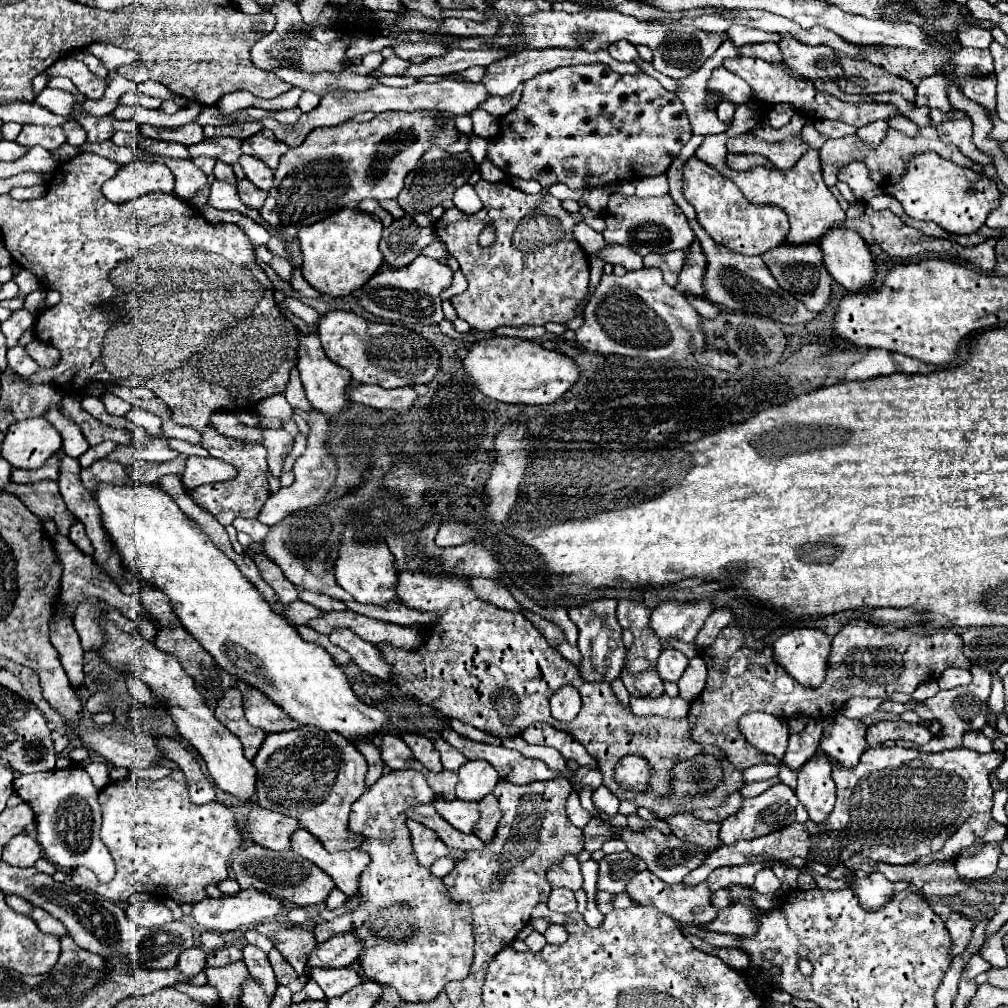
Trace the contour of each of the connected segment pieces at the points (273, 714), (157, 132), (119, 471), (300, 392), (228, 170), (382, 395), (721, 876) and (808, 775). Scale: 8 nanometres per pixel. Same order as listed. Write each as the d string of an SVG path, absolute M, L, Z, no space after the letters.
M238 682L236 688L240 688L240 692L242 692L244 712L246 712L246 720L250 726L262 728L268 734L298 728L298 724L294 720L290 720L284 710L280 710L272 700L268 700L254 686L248 686L246 682Z
M142 124L140 132L142 132L144 138L180 142L184 146L192 146L192 144L204 140L204 132L202 132L200 124L186 124L186 126L180 126L180 128L156 128L156 126L150 126L150 124Z
M98 460L94 462L90 468L82 470L82 482L84 482L84 488L88 492L96 492L94 488L100 484L100 482L112 482L114 486L124 486L130 482L128 474L126 474L126 468L118 462L108 462L108 460Z
M296 368L290 372L290 382L288 382L288 388L286 388L286 399L294 409L300 408L300 410L306 412L312 410L310 402L304 396L304 388L302 388L300 374L298 374Z
M216 162L216 166L214 166L214 176L216 176L218 180L236 182L234 172L232 172L232 166L230 166L230 164L224 164L224 162Z
M354 384L348 388L348 398L352 402L360 402L360 404L372 406L376 410L394 410L396 414L406 416L410 412L410 408L414 406L418 394L414 392L414 388L386 390L380 386Z
M754 862L754 864L746 864L746 866L718 868L708 878L708 884L714 892L720 888L730 888L730 886L752 886L754 876L764 868L770 868L770 866L764 866L764 862Z
M816 754L798 770L796 796L800 804L808 810L812 822L822 824L834 808L836 786L832 780L832 762L826 754Z

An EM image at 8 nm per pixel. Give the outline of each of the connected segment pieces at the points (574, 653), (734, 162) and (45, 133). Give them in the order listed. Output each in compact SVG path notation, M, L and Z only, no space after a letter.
M562 642L562 644L556 644L554 646L566 660L570 660L574 666L580 664L580 650L576 646L570 646L568 642Z
M728 154L728 166L732 170L750 170L754 166L766 166L774 168L770 160L766 160L760 154Z
M22 126L22 132L16 138L18 144L22 146L42 146L46 150L54 150L66 142L64 132L60 126L50 128L50 126Z

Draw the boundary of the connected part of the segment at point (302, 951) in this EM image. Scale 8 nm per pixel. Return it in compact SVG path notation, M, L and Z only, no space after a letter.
M276 920L262 922L260 926L256 926L256 930L274 942L274 946L282 952L282 956L292 964L298 974L304 974L308 956L316 946L316 938L310 930Z

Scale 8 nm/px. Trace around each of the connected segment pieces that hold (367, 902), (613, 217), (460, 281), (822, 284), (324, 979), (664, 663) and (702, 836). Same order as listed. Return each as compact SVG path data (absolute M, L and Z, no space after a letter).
M400 770L390 772L376 780L354 804L350 812L350 832L364 836L364 842L358 846L360 852L370 854L370 864L360 876L362 902L350 912L352 914L352 932L364 942L360 954L360 966L368 980L376 984L392 986L402 1000L406 1002L430 1002L434 1000L448 982L462 980L468 976L472 954L474 954L474 936L472 936L472 910L466 902L454 902L446 892L442 878L436 878L428 868L422 868L416 862L412 850L410 834L406 828L406 810L418 804L430 804L434 800L434 790L428 786L422 772Z
M612 194L608 208L606 208L606 224L608 226L604 230L604 240L608 246L622 244L640 256L684 250L694 240L694 232L686 220L686 216L674 204L670 194L648 196L648 198Z
M461 270L454 272L451 285L444 289L440 295L442 300L446 300L449 296L454 296L464 292L467 288L467 280Z
M808 244L808 246L778 246L778 248L768 250L762 258L764 258L768 270L772 272L774 280L778 280L778 284L784 290L792 292L800 302L804 302L808 310L822 312L828 306L828 302L832 298L832 276L824 268L822 254L820 254L818 246L814 246L814 244Z
M314 968L312 978L324 990L326 998L336 998L352 990L362 982L362 976L354 968Z
M664 648L660 658L658 658L658 674L660 674L662 680L678 682L678 678L686 670L686 666L688 666L686 654L682 654L674 648Z
M680 812L674 814L672 818L666 818L668 826L672 828L672 832L678 838L684 840L692 840L696 844L700 844L704 850L716 850L720 846L720 838L718 838L718 830L720 826L716 822L706 822L700 820L696 816L692 816L692 812Z

